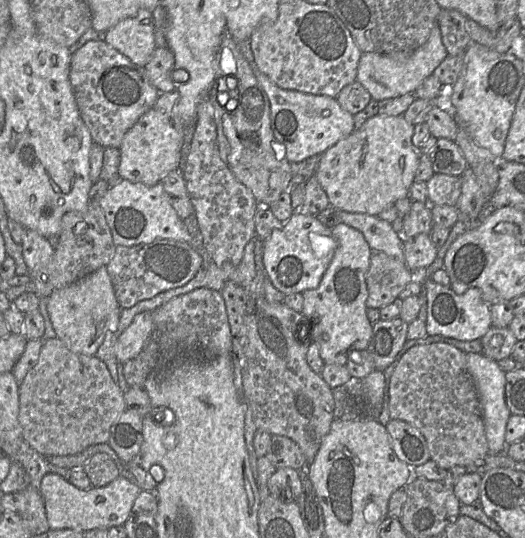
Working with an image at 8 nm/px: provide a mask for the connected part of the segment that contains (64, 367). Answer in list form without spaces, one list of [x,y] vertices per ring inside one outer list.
[[[57,337],[43,340],[36,365],[19,386],[19,422],[24,441],[43,456],[73,455],[91,445],[108,443],[112,425],[126,410],[123,394],[99,358],[74,353]]]

